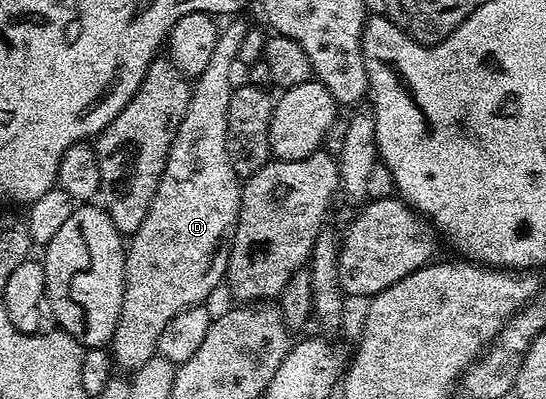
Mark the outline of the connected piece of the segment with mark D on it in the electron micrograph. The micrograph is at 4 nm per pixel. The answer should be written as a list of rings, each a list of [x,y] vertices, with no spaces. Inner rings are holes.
[[[240,18],[225,24],[228,25],[219,29],[216,49],[210,57],[209,65],[200,76],[195,77],[191,85],[192,100],[186,106],[182,126],[178,126],[178,134],[170,146],[154,202],[150,202],[150,210],[146,210],[142,226],[138,226],[126,244],[122,310],[110,341],[110,351],[117,369],[135,370],[157,355],[158,338],[162,338],[166,322],[170,322],[170,318],[182,310],[203,305],[204,299],[219,284],[221,287],[225,283],[228,274],[228,249],[232,233],[236,230],[242,191],[241,177],[237,176],[228,153],[228,111],[234,91],[232,67],[237,67],[237,56],[249,25],[243,24]]]

